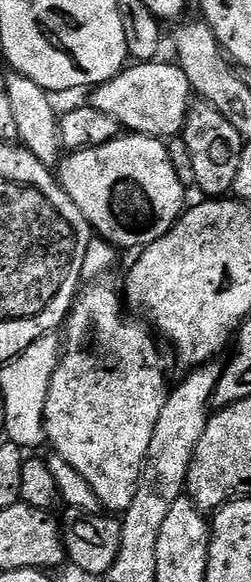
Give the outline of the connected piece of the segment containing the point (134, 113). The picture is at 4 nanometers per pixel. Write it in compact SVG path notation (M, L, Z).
M169 61L169 63L160 62L137 62L135 65L125 66L124 70L114 76L110 82L101 83L91 92L91 106L96 107L102 113L109 114L110 117L120 123L121 128L127 129L129 132L149 135L152 139L163 139L165 141L172 139L173 136L179 136L184 130L184 123L188 120L190 110L188 98L193 98L194 92L186 73L179 65L172 61Z

